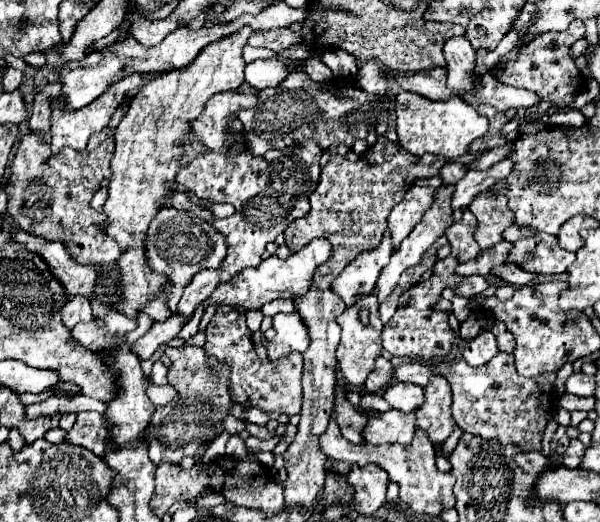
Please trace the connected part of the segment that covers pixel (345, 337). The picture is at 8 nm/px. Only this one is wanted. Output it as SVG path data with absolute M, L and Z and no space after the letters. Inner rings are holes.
M373 292L361 299L356 306L346 308L346 310L336 318L336 322L338 322L340 328L342 328L342 338L340 338L340 344L338 344L338 350L336 350L336 358L338 358L338 366L340 366L342 376L344 376L344 380L346 380L350 386L362 386L362 384L366 382L368 374L374 370L374 360L376 360L376 358L380 356L380 352L382 352L380 334L382 334L384 324L382 324L380 314L378 314L378 305L377 296ZM366 307L370 312L370 326L362 326L362 322L358 320L358 310Z

